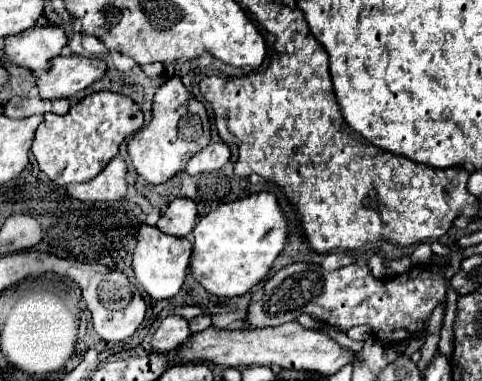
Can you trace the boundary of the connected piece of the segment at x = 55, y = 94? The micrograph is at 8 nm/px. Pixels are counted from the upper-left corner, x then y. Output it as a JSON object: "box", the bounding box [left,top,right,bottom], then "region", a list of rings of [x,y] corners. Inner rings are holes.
{"box":[36,57,106,99],"region":[[[56,57],[46,75],[36,85],[42,99],[68,99],[86,89],[106,73],[106,61],[98,57]]]}

